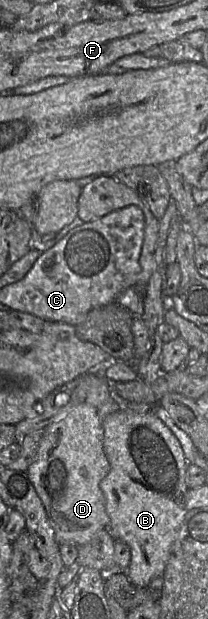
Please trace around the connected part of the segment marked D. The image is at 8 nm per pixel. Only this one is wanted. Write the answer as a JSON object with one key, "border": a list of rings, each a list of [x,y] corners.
{"border":[[[94,370],[81,375],[68,404],[50,418],[50,423],[43,429],[37,455],[26,472],[44,505],[59,545],[70,543],[80,546],[92,540],[101,530],[109,529],[110,519],[100,488],[101,480],[110,471],[110,463],[103,448],[103,420],[122,407],[122,402],[113,390],[113,383],[103,373]]]}

